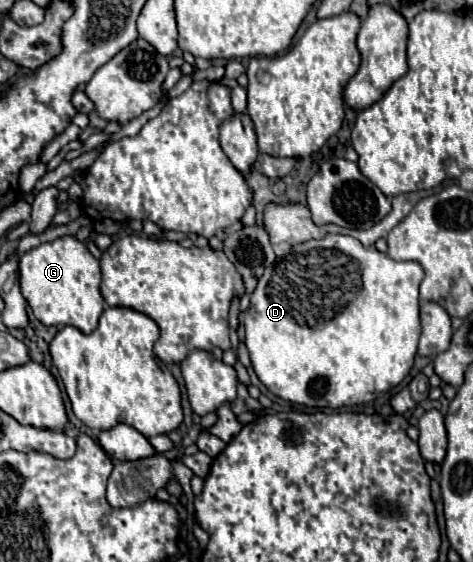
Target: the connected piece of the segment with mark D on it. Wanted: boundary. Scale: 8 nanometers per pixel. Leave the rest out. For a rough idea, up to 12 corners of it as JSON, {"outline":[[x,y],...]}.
{"outline":[[330,233],[242,313],[274,395],[340,409],[414,365],[424,269]]}

